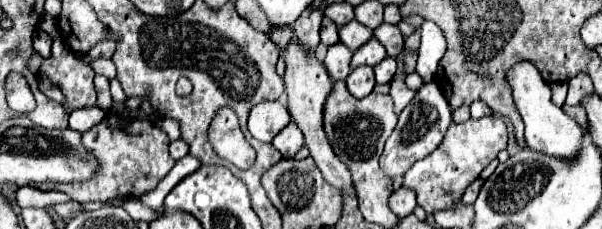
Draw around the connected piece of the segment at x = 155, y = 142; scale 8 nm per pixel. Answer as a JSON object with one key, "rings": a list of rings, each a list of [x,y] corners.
{"rings":[[[107,112],[105,118],[93,126],[91,130],[81,134],[81,144],[87,148],[97,160],[99,160],[99,174],[93,176],[91,180],[83,182],[69,182],[69,184],[37,184],[31,182],[29,186],[39,188],[39,190],[57,190],[69,194],[73,200],[85,204],[85,202],[95,202],[95,200],[111,200],[111,198],[139,198],[141,194],[153,190],[159,180],[173,168],[175,160],[169,156],[169,142],[167,134],[155,126],[147,124],[145,120],[127,120],[123,124],[123,118],[119,112]]]}

